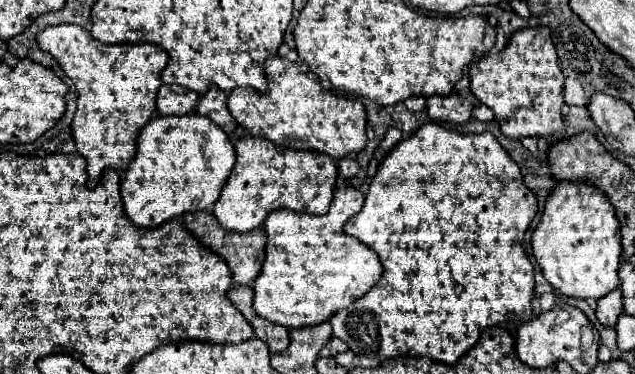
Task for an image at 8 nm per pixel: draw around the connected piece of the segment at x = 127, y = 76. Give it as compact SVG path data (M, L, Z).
M56 25L46 27L38 35L38 45L42 51L48 51L64 69L64 73L74 81L76 85L77 109L72 121L72 135L78 147L78 153L87 161L88 181L87 187L93 189L100 182L100 175L104 169L116 169L126 171L130 161L136 155L136 141L142 131L142 127L154 117L156 113L156 91L162 85L160 73L168 63L168 53L150 43L120 43L120 45L106 45L100 43L80 25Z

